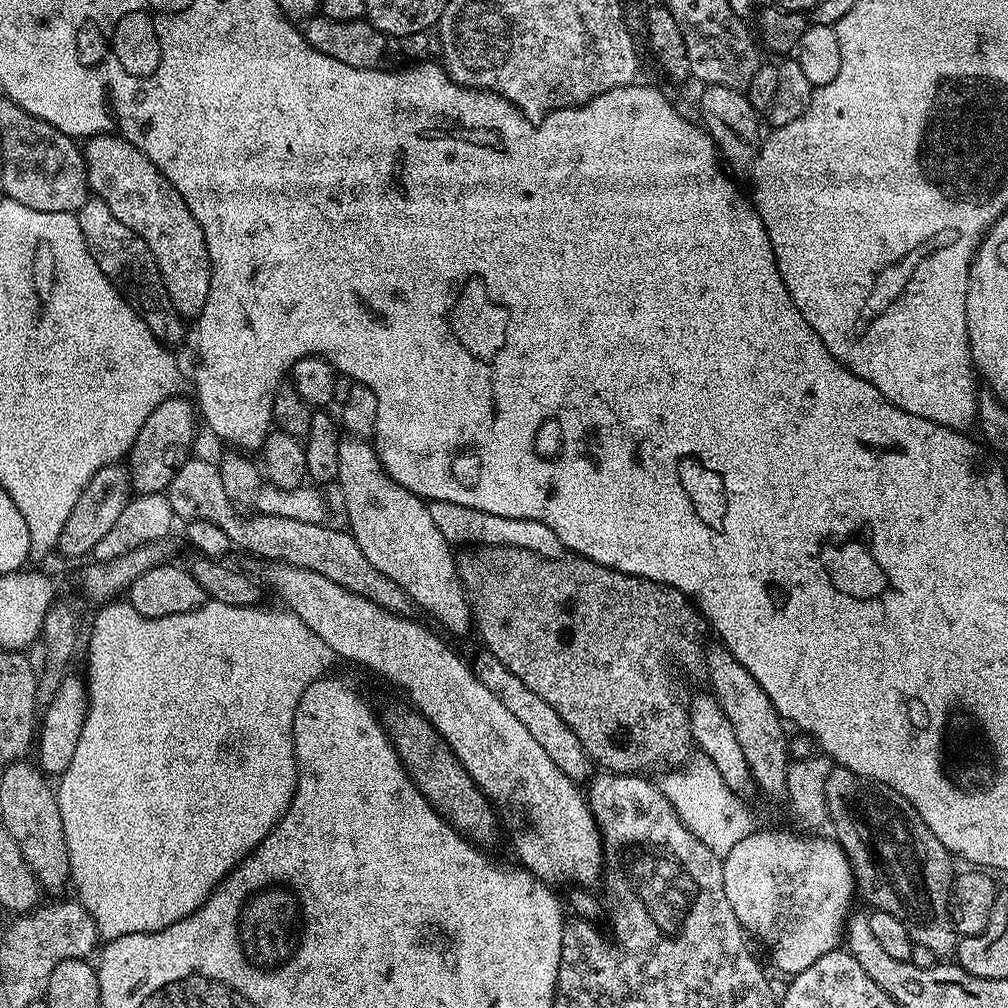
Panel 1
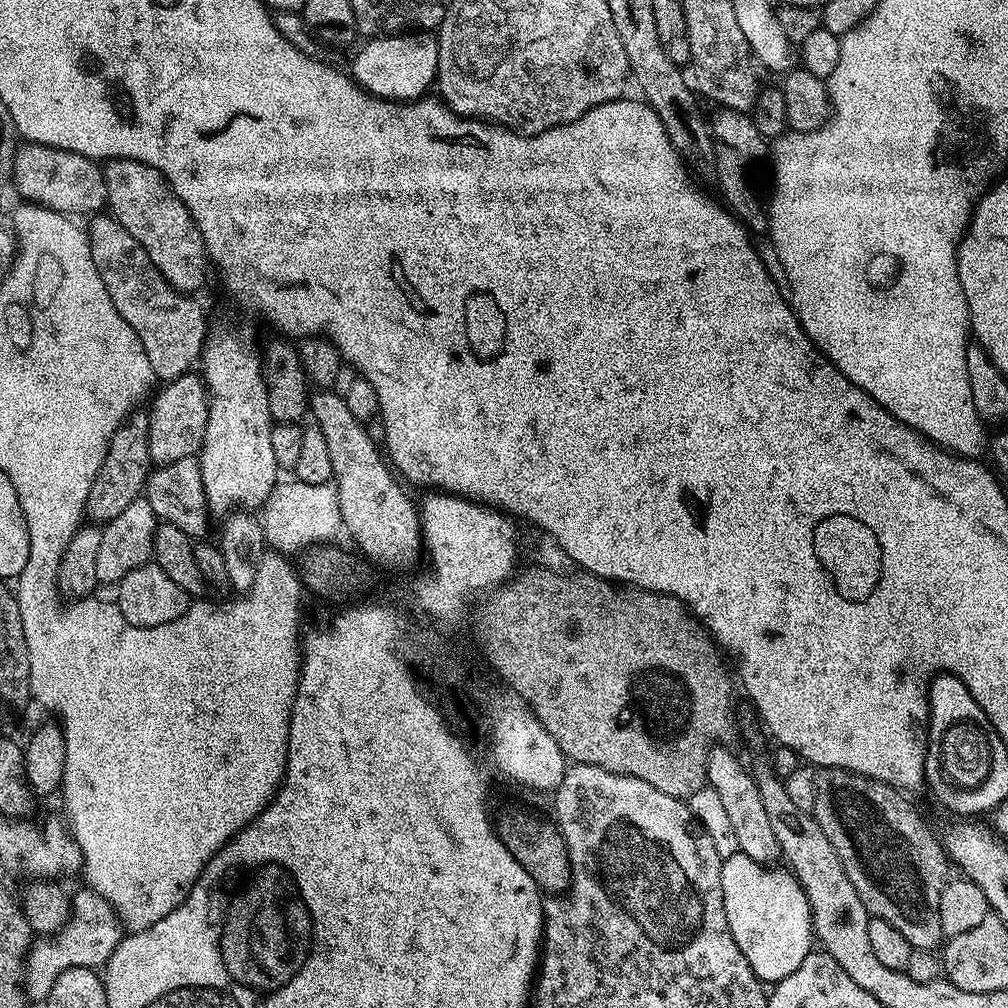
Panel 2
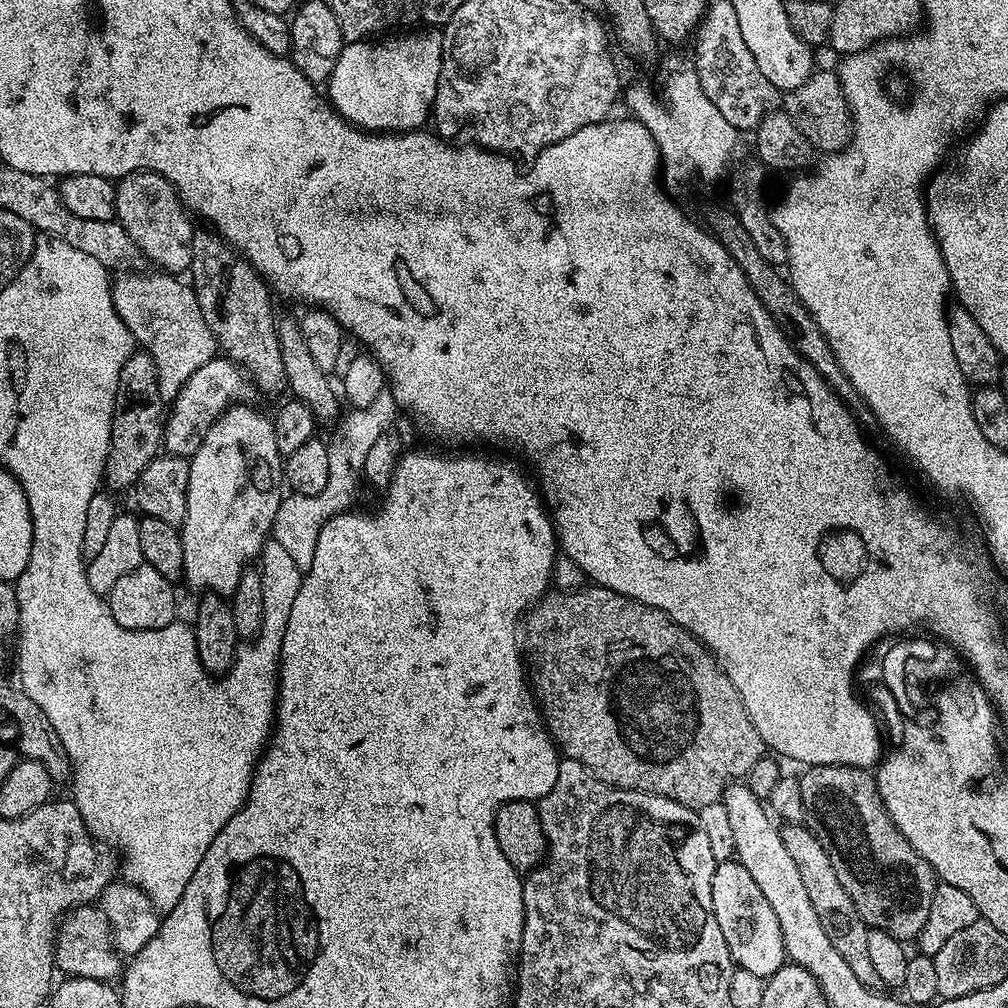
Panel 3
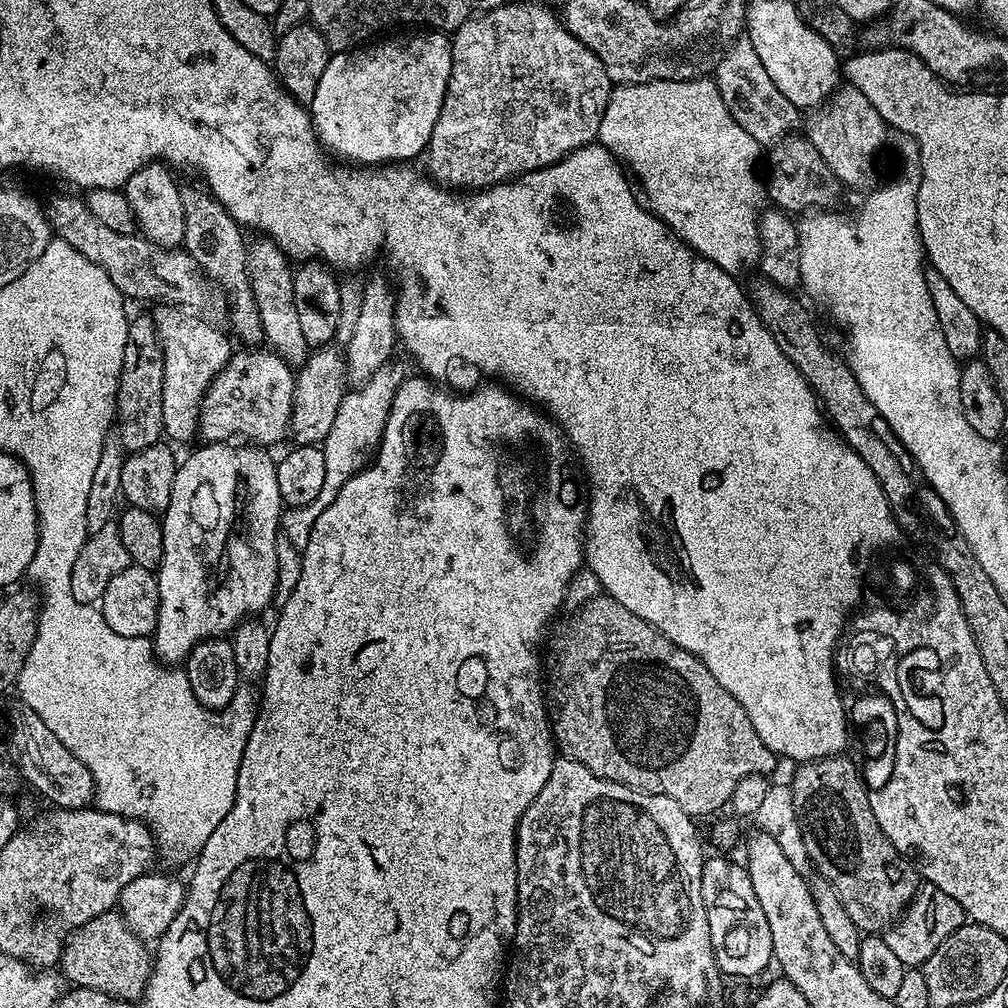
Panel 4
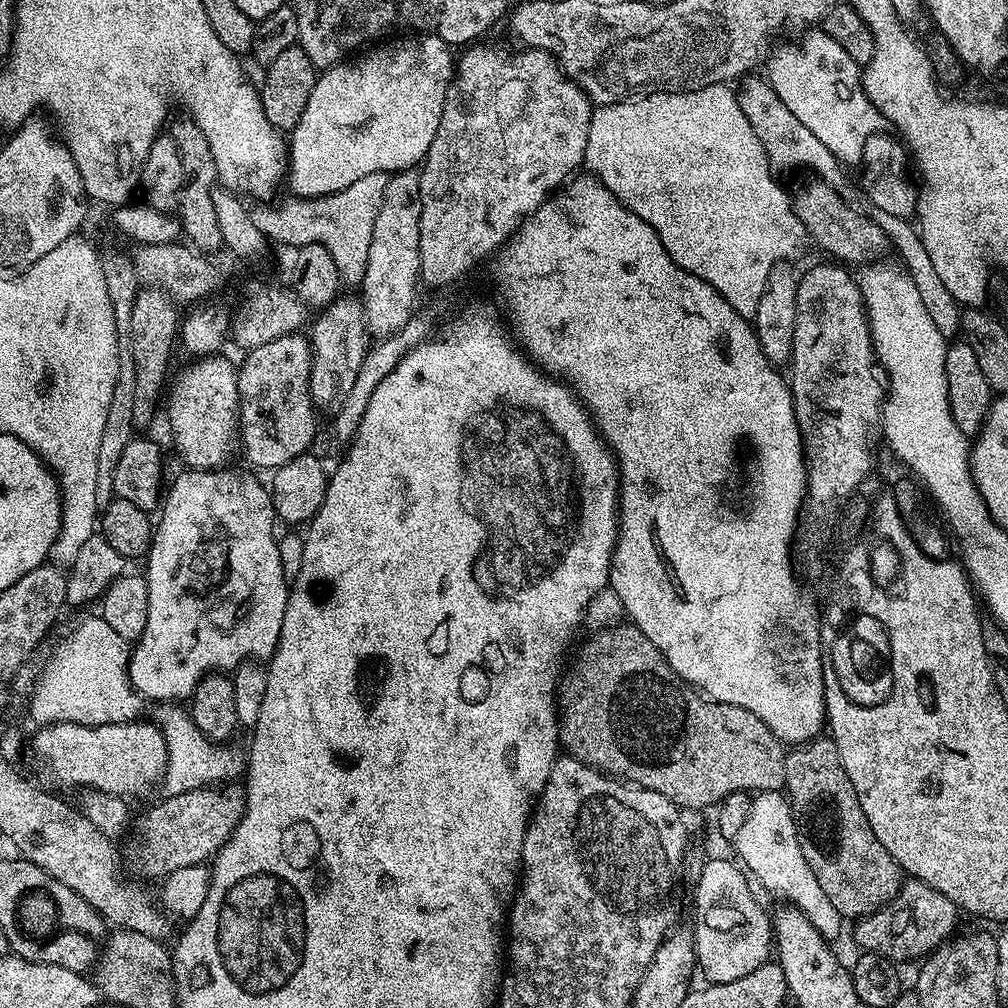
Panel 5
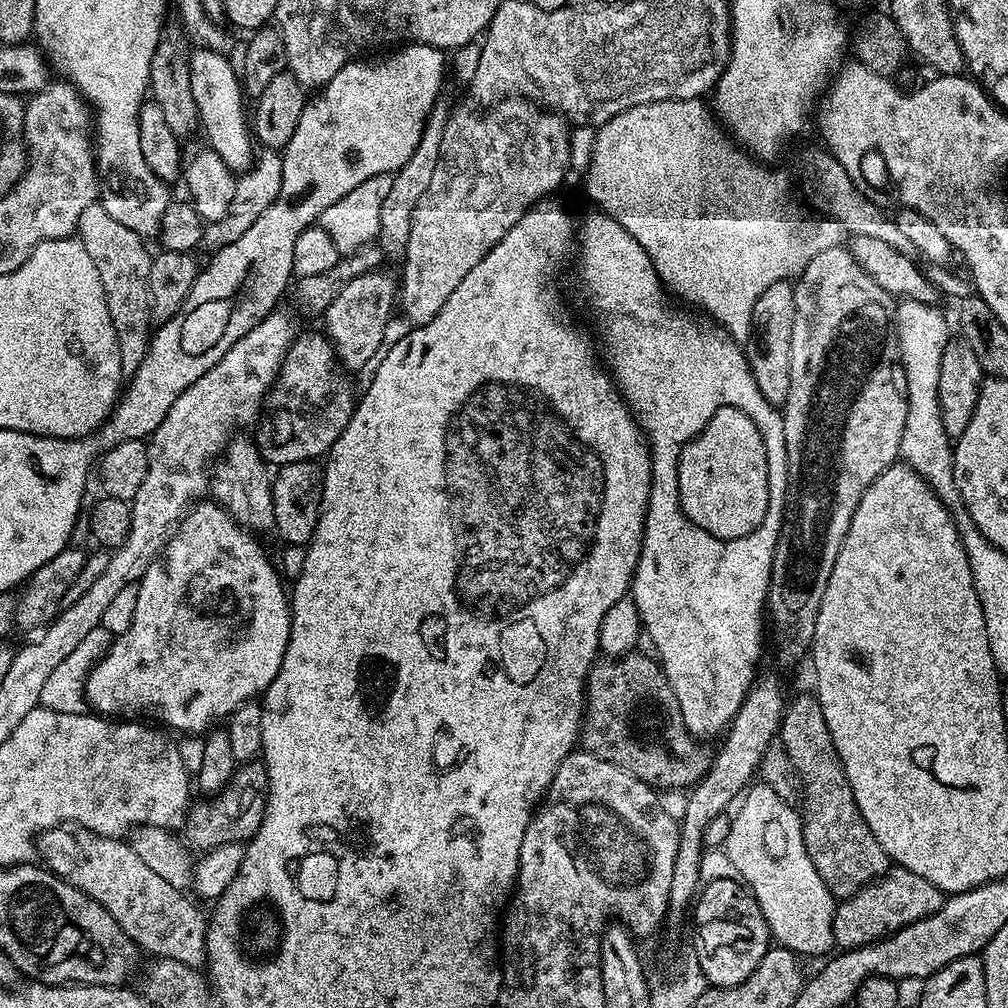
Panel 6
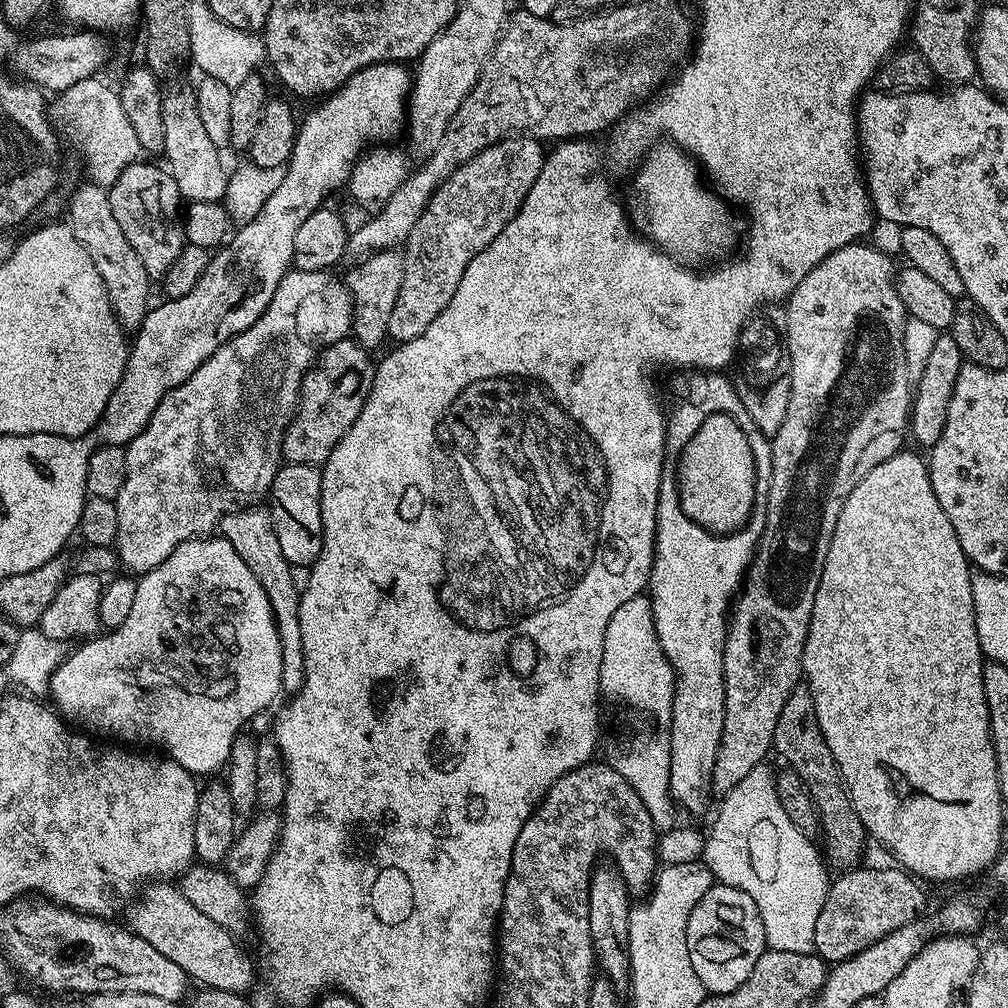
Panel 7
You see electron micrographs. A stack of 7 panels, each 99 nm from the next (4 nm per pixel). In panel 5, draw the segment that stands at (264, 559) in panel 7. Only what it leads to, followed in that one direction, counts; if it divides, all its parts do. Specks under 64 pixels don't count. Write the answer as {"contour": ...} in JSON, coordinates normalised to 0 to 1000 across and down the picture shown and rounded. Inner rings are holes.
{"contour":[[[211,351],[208,353],[199,353],[191,356],[190,361],[187,361],[179,370],[175,373],[175,378],[170,378],[169,388],[166,390],[167,393],[167,421],[171,424],[171,437],[175,439],[175,448],[184,456],[186,463],[190,466],[218,466],[223,463],[222,460],[230,452],[230,447],[235,447],[236,444],[236,410],[238,408],[238,384],[236,383],[236,365],[233,360],[229,361],[228,358],[222,354],[222,351]]]}

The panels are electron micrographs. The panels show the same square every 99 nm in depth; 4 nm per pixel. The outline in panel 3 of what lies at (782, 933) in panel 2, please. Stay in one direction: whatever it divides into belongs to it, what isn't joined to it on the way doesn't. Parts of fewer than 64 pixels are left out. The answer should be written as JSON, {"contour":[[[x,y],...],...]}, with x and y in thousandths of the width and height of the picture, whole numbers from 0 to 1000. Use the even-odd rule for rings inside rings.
{"contour":[[[729,852],[711,856],[706,876],[706,894],[708,895],[708,911],[712,911],[712,919],[716,923],[716,931],[720,931],[720,938],[724,938],[727,957],[746,968],[761,970],[769,966],[780,955],[776,923],[772,919],[772,910],[764,903],[764,895],[756,891],[756,883],[744,871],[744,863],[740,863]]]}

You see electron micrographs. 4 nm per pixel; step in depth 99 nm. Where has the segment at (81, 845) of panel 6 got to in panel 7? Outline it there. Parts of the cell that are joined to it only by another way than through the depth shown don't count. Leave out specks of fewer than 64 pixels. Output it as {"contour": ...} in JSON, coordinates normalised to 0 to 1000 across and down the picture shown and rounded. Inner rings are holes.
{"contour":[[[151,875],[143,883],[139,894],[131,901],[130,924],[145,931],[145,935],[149,935],[153,942],[165,946],[169,954],[181,958],[187,969],[193,975],[195,972],[198,978],[245,985],[254,964],[250,961],[249,950],[234,938],[235,930],[216,915],[204,911],[199,903],[182,889],[174,876]]]}

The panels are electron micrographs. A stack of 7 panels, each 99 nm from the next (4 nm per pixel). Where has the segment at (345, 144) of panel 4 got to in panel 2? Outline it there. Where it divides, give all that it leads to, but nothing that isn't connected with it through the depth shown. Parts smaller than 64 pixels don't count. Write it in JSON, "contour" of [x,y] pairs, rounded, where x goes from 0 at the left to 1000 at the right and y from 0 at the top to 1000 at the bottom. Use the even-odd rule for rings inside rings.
{"contour":[[[406,30],[400,34],[386,34],[365,38],[349,60],[347,74],[366,95],[377,99],[408,101],[418,98],[421,91],[433,82],[435,69],[435,42],[433,36],[421,30]]]}

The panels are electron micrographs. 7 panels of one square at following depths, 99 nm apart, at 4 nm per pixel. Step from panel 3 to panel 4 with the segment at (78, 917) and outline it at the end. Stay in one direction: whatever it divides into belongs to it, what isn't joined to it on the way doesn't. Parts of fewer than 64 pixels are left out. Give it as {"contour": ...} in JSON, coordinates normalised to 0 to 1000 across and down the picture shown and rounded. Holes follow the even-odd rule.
{"contour":[[[112,903],[97,907],[97,911],[85,915],[66,930],[58,960],[68,977],[135,994],[147,977],[152,951],[148,938],[132,927],[118,904]]]}

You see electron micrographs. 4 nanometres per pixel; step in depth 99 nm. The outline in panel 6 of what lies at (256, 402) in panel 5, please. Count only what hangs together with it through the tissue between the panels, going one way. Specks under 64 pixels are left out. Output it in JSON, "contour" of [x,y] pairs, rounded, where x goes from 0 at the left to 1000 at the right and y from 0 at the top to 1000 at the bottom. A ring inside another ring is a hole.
{"contour":[[[299,328],[295,332],[253,426],[254,443],[267,461],[324,453],[349,414],[351,381],[345,376],[346,370],[335,360],[329,338],[320,328]]]}

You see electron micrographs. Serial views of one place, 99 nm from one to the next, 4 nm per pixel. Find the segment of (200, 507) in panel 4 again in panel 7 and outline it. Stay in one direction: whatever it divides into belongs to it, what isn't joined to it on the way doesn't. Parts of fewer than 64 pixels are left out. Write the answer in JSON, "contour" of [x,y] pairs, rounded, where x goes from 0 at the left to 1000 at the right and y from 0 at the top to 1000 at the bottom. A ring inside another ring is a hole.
{"contour":[[[210,530],[205,534],[182,536],[169,550],[169,554],[165,554],[165,558],[142,568],[135,575],[133,598],[125,617],[121,617],[121,621],[110,624],[106,629],[92,630],[80,639],[83,639],[80,643],[75,643],[72,647],[70,644],[63,657],[52,667],[51,697],[55,705],[64,715],[78,720],[84,727],[94,728],[111,736],[122,736],[127,740],[156,738],[157,741],[163,742],[159,744],[166,753],[177,756],[177,760],[181,760],[195,772],[206,770],[217,762],[219,765],[225,759],[228,740],[232,732],[239,729],[241,722],[238,721],[245,714],[252,713],[257,706],[264,705],[273,696],[274,689],[279,689],[280,687],[280,637],[276,633],[272,609],[268,605],[268,593],[264,593],[264,585],[260,585],[260,577],[256,577],[252,565],[248,565],[248,562],[240,558],[236,546],[232,546],[228,537],[217,530]]]}

